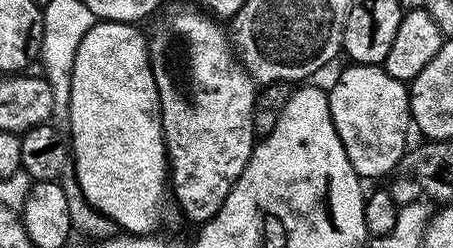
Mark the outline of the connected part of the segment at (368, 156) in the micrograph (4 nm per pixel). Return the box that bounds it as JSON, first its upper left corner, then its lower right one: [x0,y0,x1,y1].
[328,65,410,179]

